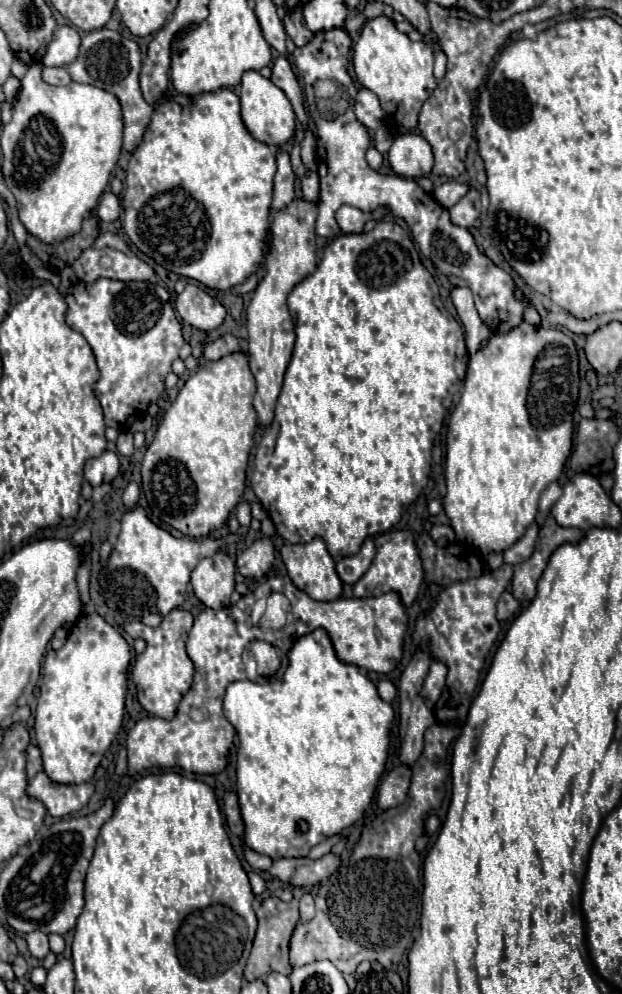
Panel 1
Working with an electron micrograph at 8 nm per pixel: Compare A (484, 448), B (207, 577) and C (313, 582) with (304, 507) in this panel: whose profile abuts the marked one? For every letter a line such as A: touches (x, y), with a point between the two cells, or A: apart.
A: touches (465, 374)
B: apart
C: touches (310, 541)

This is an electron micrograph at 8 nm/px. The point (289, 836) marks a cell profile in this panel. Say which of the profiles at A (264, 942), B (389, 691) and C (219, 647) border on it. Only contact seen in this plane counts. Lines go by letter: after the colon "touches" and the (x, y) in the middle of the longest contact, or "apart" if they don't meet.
A: apart
B: touches (379, 694)
C: touches (225, 715)

